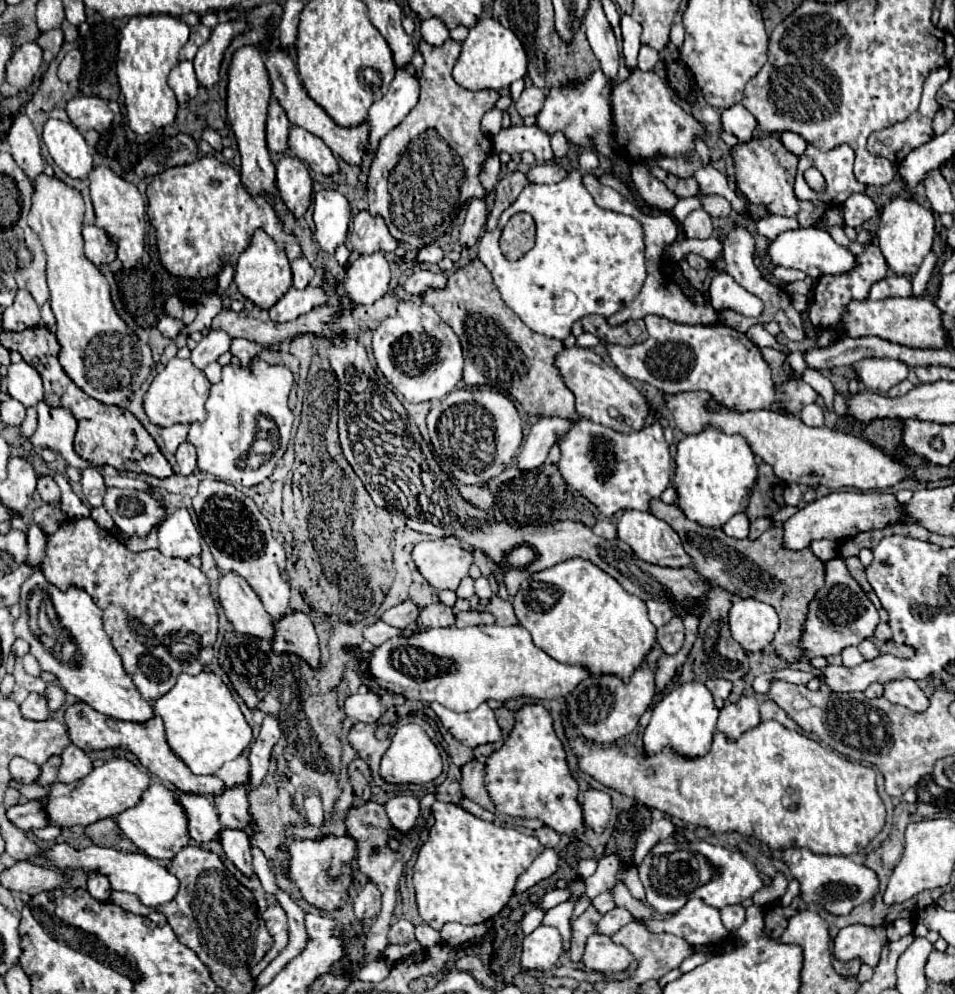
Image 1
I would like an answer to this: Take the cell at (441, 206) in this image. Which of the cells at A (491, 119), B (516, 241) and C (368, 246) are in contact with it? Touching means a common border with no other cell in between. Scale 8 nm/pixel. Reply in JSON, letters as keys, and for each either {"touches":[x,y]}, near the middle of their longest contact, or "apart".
{"A":{"touches":[482,126]},"B":"apart","C":{"touches":[386,225]}}

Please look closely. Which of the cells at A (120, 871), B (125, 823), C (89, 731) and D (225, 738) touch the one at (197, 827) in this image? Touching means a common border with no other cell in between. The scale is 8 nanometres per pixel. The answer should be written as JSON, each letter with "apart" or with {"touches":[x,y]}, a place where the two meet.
{"A":"apart","B":{"touches":[186,813]},"C":{"touches":[196,793]},"D":"apart"}

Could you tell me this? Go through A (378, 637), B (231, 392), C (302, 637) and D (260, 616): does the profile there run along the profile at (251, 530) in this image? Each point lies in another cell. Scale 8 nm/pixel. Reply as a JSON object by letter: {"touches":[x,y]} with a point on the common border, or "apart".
{"A":"apart","B":{"touches":[223,480]},"C":{"touches":[283,617]},"D":{"touches":[252,591]}}

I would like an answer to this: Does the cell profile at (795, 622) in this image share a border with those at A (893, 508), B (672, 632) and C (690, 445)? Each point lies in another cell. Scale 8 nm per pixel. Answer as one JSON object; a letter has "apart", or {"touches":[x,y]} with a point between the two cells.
{"A":{"touches":[788,549]},"B":"apart","C":{"touches":[696,521]}}

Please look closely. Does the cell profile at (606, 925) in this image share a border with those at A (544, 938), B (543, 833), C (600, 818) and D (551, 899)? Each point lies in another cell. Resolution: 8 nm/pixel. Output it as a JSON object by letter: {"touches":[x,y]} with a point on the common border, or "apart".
{"A":"apart","B":"apart","C":"apart","D":"apart"}

